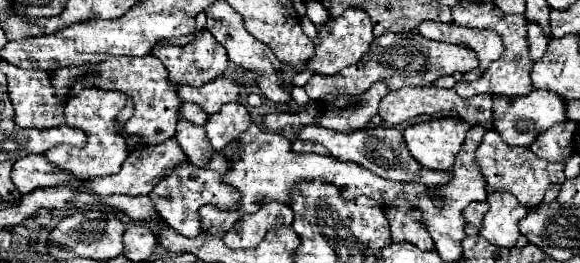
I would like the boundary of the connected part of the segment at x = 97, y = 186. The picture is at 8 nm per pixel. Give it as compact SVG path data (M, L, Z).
M169 138L167 142L161 142L159 146L141 146L135 152L131 152L115 176L93 178L93 180L87 180L85 184L93 190L93 194L103 196L103 198L111 194L127 194L127 196L149 194L155 188L155 184L159 184L163 178L167 178L167 174L175 166L179 166L179 162L187 162L187 156L183 154L179 142L175 142L175 138Z

